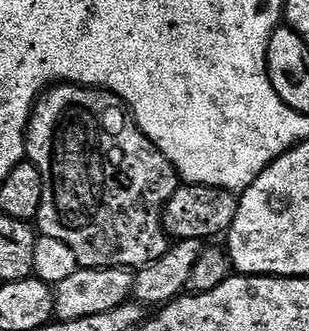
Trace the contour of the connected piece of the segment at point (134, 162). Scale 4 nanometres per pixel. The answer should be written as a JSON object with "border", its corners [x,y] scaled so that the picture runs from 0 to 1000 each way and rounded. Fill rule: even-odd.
{"border":[[[175,257],[107,323],[107,350],[94,363],[87,396],[87,477],[91,486],[110,489],[123,514],[152,520],[155,547],[165,553],[165,622],[172,610],[175,628],[184,631],[184,659],[197,668],[197,695],[172,695],[165,716],[178,725],[204,725],[204,737],[233,749],[265,795],[301,810],[453,810],[515,776],[511,758],[482,755],[482,695],[469,686],[469,668],[482,659],[482,622],[511,619],[508,625],[518,625],[544,610],[547,595],[566,583],[579,559],[579,529],[534,477],[521,450],[453,393],[440,360],[417,338],[414,320],[379,284],[298,260]]]}

